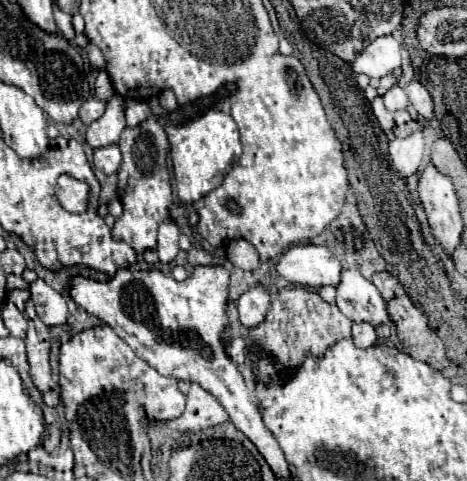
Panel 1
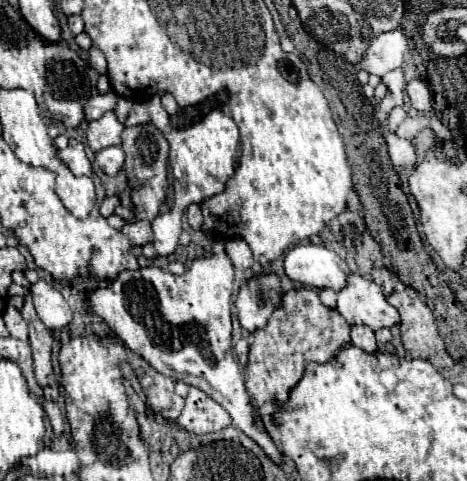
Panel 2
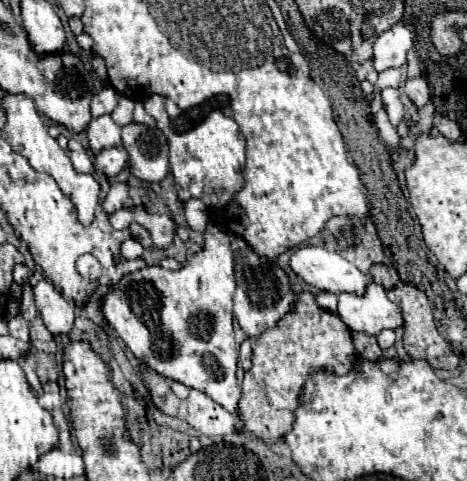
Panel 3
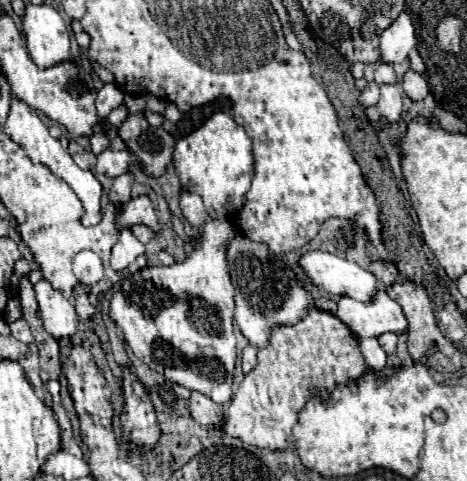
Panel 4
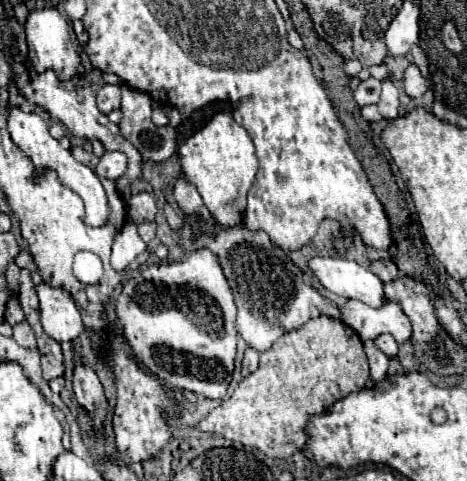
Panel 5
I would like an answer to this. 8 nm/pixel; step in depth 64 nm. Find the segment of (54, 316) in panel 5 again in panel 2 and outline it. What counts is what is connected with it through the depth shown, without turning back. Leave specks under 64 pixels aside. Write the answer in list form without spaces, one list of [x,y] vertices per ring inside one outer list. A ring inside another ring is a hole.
[[[38,280],[30,288],[36,312],[40,320],[46,324],[50,330],[60,330],[72,320],[72,310],[68,302],[62,298],[62,294],[48,282]]]

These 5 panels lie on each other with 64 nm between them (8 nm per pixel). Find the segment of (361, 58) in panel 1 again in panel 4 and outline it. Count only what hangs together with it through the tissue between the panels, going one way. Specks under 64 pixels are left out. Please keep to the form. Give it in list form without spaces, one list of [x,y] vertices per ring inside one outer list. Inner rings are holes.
[[[402,12],[390,28],[386,28],[380,36],[380,64],[400,64],[406,60],[408,52],[414,48],[414,24],[408,12]]]

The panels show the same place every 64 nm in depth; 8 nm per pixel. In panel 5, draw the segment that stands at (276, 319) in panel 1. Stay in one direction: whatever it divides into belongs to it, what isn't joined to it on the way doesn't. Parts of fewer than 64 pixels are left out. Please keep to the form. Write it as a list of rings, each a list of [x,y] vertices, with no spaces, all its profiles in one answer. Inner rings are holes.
[[[318,316],[308,320],[304,326],[298,330],[290,330],[284,336],[280,336],[272,348],[266,352],[260,352],[260,366],[256,372],[246,376],[234,394],[224,400],[220,406],[216,406],[200,424],[198,428],[204,432],[220,434],[224,438],[242,442],[246,446],[262,450],[266,456],[290,456],[296,450],[304,448],[306,434],[306,418],[310,414],[322,412],[322,408],[334,404],[338,398],[356,392],[370,384],[370,370],[368,370],[368,360],[362,348],[362,340],[348,328],[342,320],[328,318],[328,316]]]

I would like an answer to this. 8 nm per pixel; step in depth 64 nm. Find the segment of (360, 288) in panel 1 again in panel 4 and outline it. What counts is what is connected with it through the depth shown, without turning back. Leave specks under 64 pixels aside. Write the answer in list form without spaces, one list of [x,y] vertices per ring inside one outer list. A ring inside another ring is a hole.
[[[376,290],[370,302],[360,302],[350,296],[340,296],[336,316],[360,338],[380,336],[384,332],[406,332],[406,316],[400,304],[384,292]]]

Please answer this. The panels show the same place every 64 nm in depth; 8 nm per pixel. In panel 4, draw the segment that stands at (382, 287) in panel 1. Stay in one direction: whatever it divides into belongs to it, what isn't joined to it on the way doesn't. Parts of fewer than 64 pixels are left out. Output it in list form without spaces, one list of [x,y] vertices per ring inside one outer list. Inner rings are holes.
[[[372,262],[370,272],[376,276],[376,280],[384,286],[390,286],[398,278],[398,270],[390,262]]]

